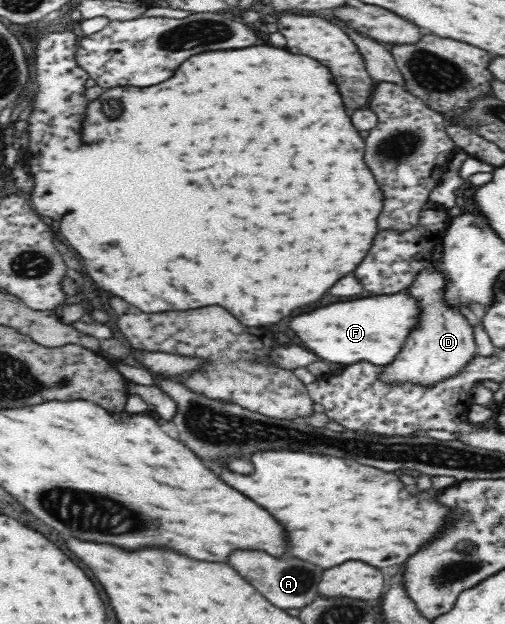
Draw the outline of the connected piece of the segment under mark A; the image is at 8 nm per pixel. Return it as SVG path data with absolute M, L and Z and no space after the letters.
M235 552L229 564L277 608L303 608L319 593L323 570L297 558L271 558L267 552Z

